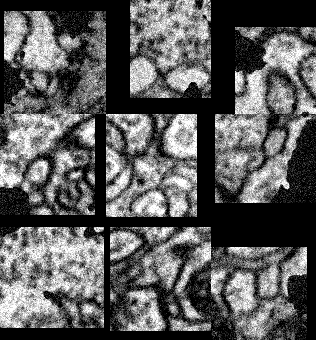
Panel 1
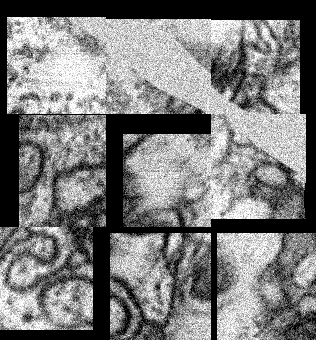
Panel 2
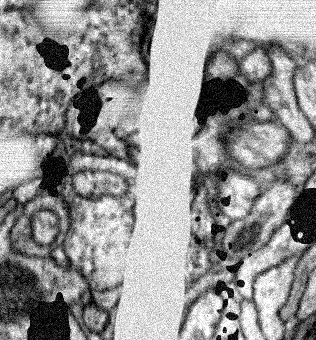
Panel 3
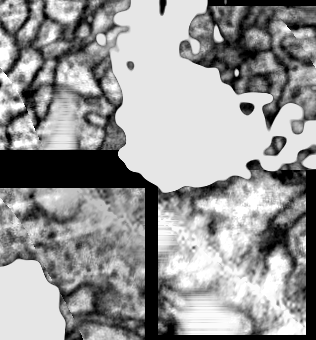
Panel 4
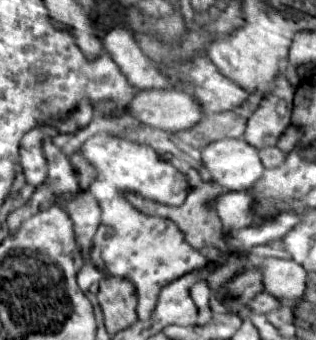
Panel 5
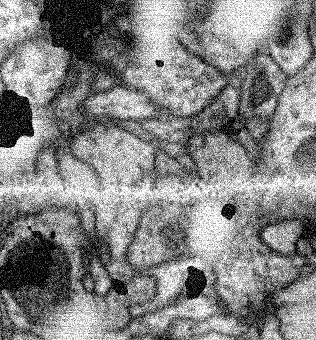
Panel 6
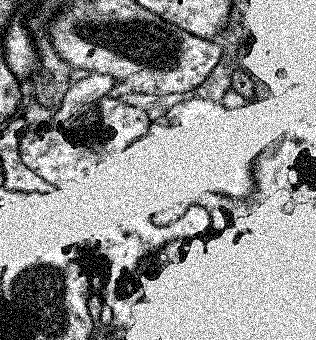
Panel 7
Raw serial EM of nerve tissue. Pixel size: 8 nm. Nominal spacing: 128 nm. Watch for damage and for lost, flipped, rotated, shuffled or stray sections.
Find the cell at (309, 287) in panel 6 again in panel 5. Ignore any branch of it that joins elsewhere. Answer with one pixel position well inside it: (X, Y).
(266, 302)

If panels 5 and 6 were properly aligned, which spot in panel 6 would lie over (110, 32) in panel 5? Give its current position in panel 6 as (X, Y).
(101, 33)

